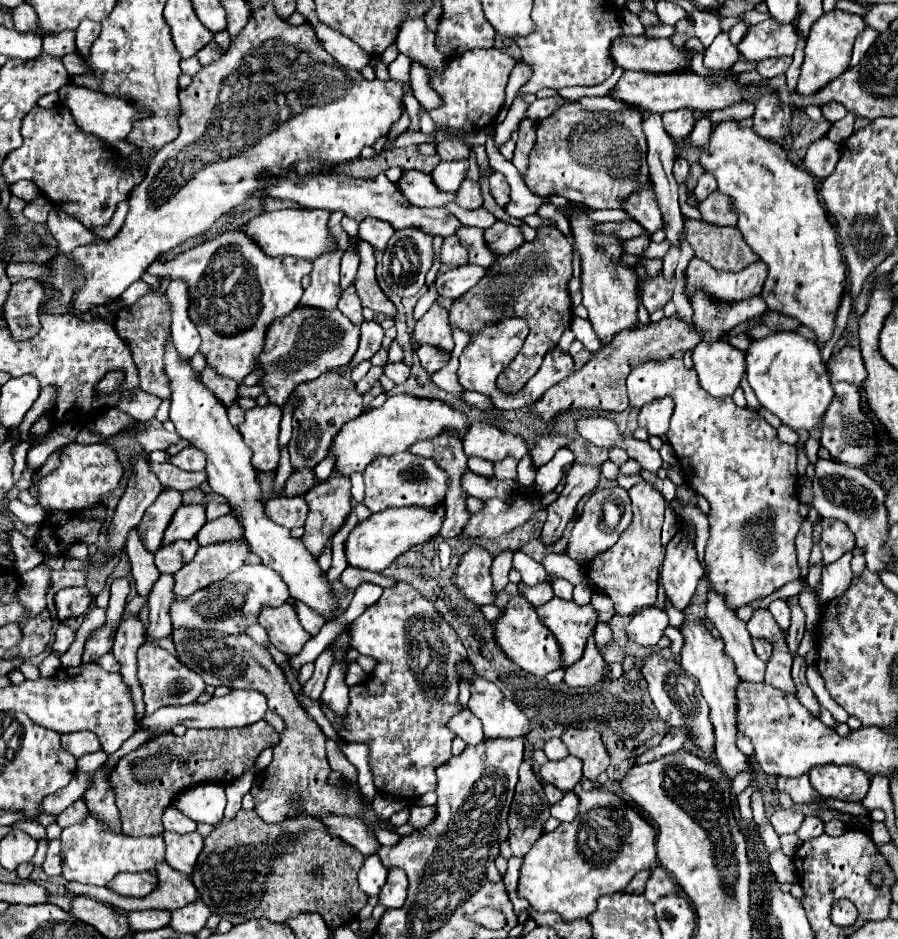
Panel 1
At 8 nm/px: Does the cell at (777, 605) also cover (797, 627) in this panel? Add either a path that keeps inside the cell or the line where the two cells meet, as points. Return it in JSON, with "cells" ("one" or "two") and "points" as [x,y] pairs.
{"cells":"two","points":[[786,600],[788,606],[791,608],[791,624],[789,630],[786,633]]}

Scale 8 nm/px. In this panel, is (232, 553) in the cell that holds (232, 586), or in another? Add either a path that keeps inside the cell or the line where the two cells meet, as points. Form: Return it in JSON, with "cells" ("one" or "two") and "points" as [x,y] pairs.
{"cells":"two","points":[[194,594],[204,588],[211,587],[212,584],[221,583],[224,578],[232,575],[232,572],[235,572],[240,566],[245,564]]}

